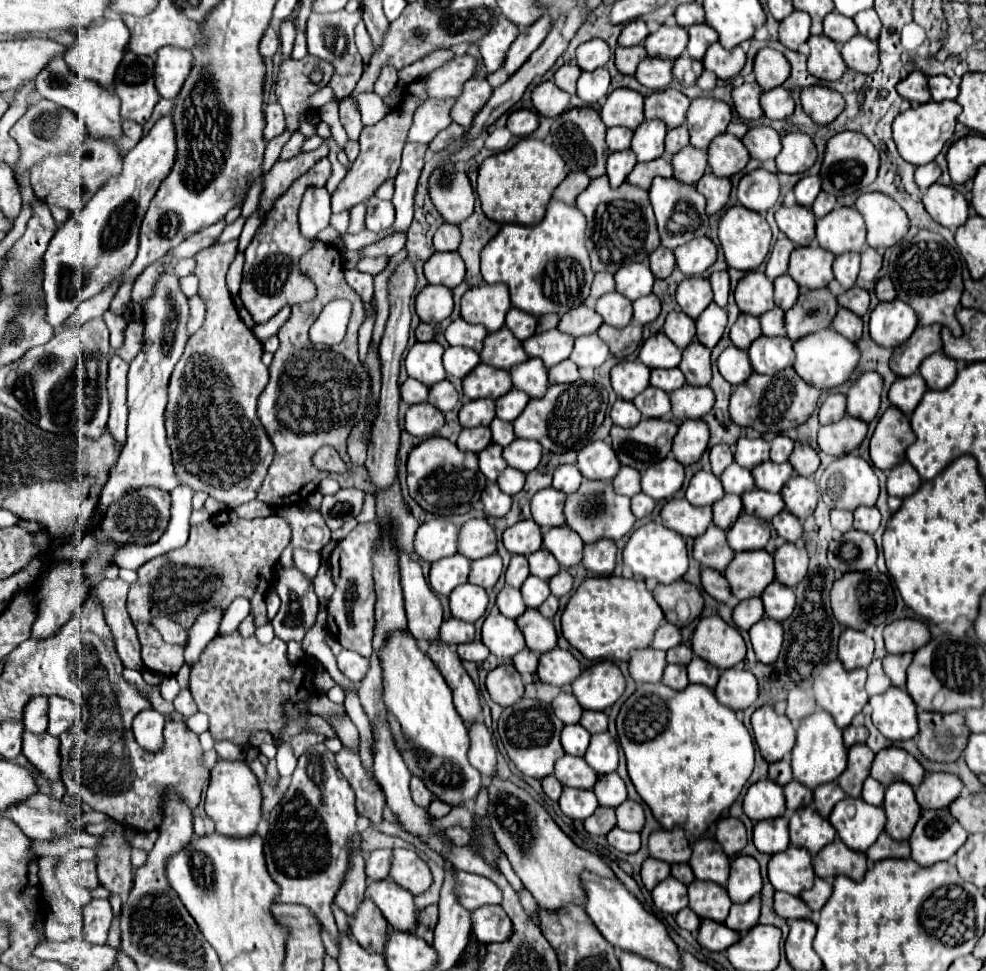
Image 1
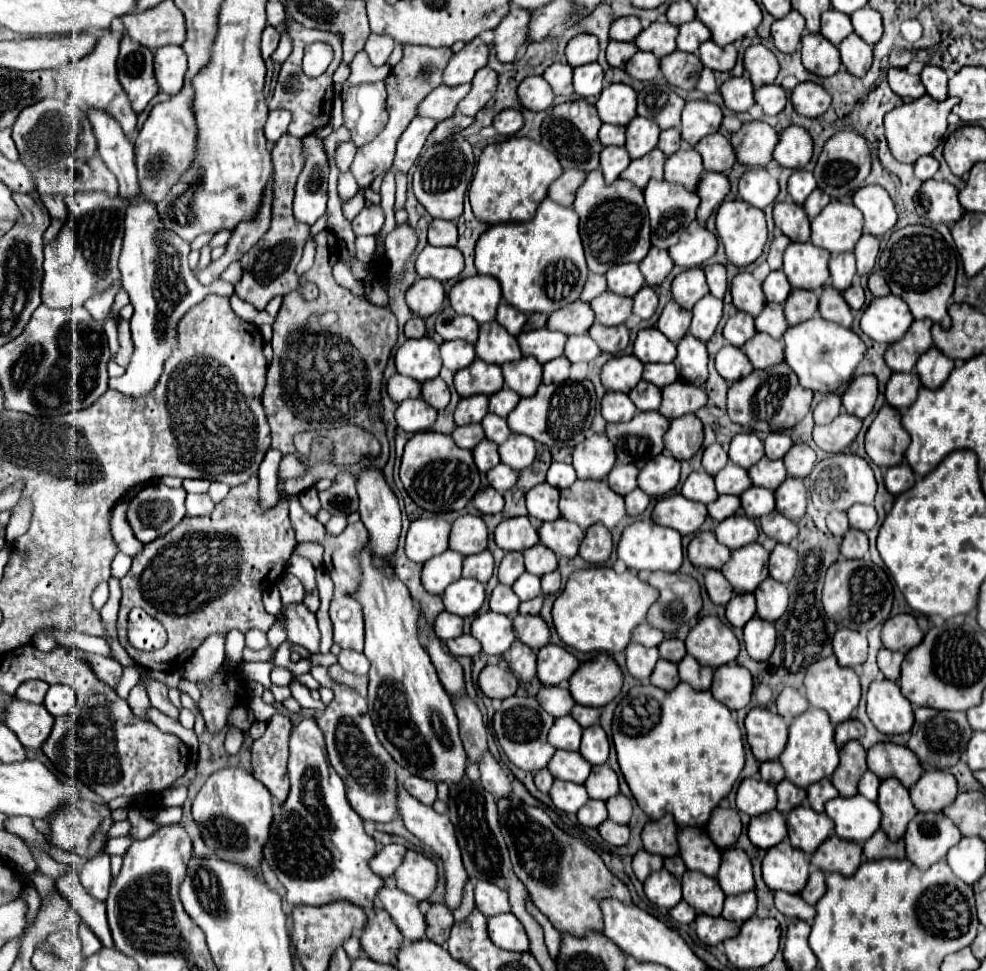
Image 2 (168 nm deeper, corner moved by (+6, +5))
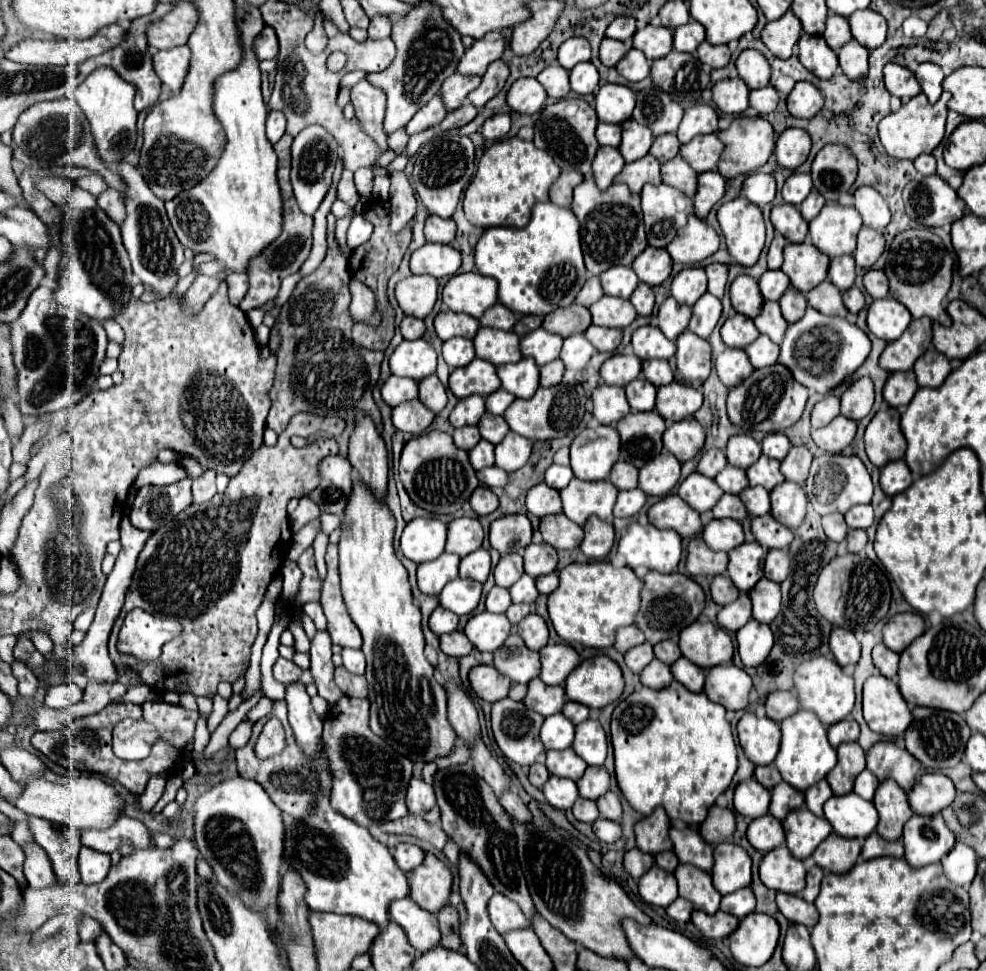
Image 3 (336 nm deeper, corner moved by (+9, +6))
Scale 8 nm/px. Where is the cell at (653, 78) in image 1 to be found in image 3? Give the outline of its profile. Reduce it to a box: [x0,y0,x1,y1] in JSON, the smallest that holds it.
[615,48,651,82]

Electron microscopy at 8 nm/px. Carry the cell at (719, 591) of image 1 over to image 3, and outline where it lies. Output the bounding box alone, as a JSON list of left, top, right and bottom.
[711,574,739,606]

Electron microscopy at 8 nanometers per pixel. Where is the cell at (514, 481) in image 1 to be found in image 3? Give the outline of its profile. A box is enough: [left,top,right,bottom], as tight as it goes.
[479,466,507,488]

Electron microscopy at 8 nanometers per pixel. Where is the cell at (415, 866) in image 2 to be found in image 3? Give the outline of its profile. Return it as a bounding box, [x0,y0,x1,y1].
[409,852,453,912]

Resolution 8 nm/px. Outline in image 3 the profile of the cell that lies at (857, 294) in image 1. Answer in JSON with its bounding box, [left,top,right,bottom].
[843,286,865,314]

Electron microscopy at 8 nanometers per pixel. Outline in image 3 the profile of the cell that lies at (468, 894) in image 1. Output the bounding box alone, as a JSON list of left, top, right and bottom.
[487,892,531,934]

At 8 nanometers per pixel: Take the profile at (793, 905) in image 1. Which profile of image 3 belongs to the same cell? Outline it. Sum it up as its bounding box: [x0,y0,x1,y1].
[777,892,819,928]

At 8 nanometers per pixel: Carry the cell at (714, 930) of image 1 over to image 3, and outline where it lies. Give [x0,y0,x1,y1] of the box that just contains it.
[691,910,739,938]

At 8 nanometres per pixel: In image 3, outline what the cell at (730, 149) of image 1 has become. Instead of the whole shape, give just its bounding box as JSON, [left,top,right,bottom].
[681,134,723,174]

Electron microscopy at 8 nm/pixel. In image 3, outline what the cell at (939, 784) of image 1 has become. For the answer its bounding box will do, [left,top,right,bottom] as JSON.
[907,772,955,816]

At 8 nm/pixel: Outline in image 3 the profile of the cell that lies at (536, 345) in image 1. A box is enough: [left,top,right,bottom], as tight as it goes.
[521,328,563,366]

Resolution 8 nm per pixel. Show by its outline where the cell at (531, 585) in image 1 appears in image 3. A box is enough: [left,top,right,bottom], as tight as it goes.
[511,574,539,604]

